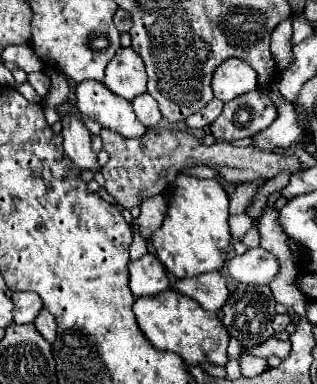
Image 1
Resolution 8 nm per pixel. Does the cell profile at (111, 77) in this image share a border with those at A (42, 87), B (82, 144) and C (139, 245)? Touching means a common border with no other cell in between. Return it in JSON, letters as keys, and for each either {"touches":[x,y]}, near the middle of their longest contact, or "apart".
{"A":"apart","B":"apart","C":"apart"}

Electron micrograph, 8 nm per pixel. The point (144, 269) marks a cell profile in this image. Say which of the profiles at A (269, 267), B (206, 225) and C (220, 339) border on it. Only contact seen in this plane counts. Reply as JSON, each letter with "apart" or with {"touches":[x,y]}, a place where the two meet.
{"A":"apart","B":{"touches":[162,263]},"C":{"touches":[153,294]}}

